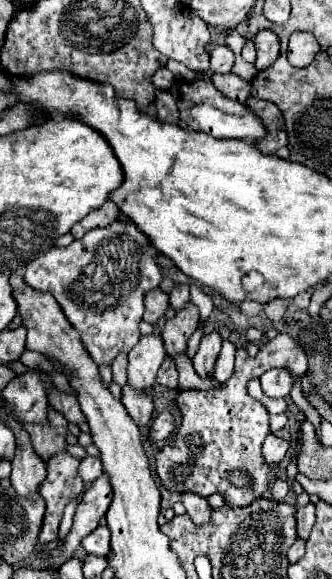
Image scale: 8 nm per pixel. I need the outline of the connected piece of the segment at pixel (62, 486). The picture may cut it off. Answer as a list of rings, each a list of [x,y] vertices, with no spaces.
[[[60,452],[60,456],[48,462],[48,476],[40,488],[40,494],[46,500],[46,520],[40,536],[42,544],[56,540],[58,524],[66,504],[84,494],[84,482],[78,476],[78,464],[80,460],[68,452]]]

